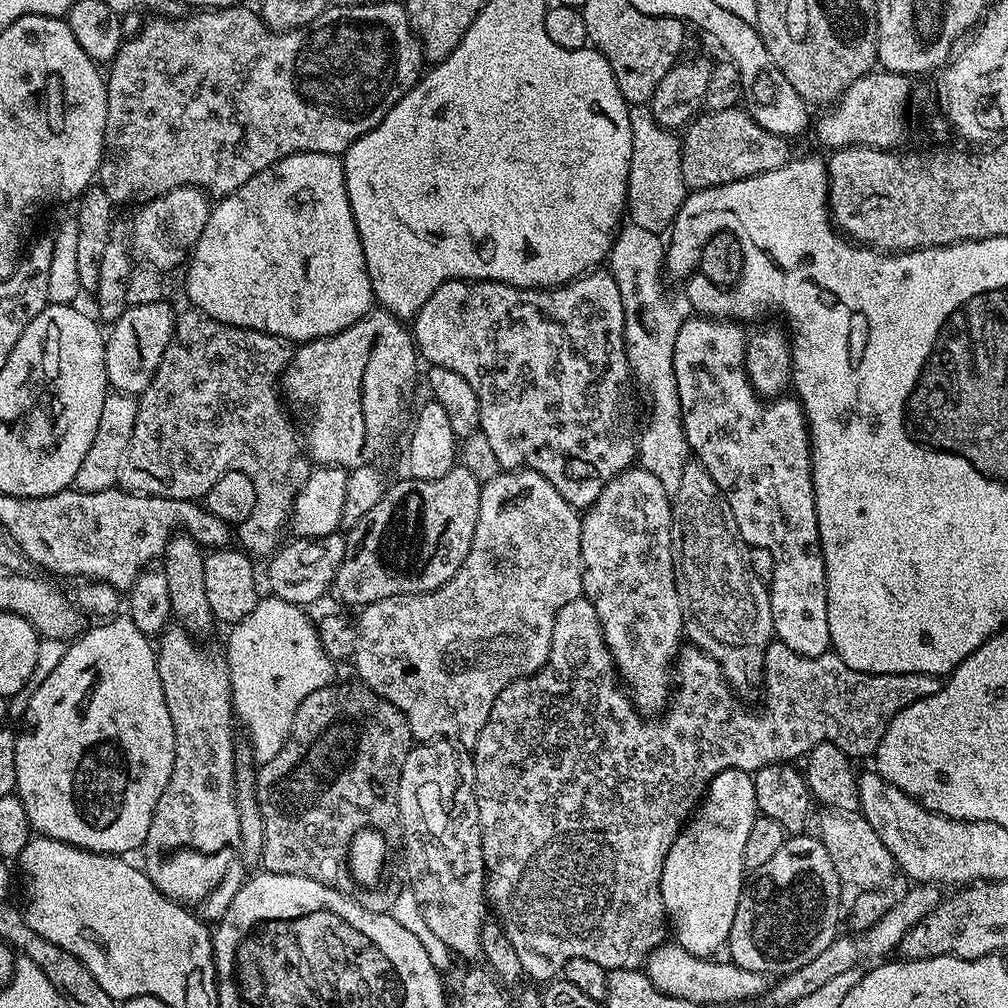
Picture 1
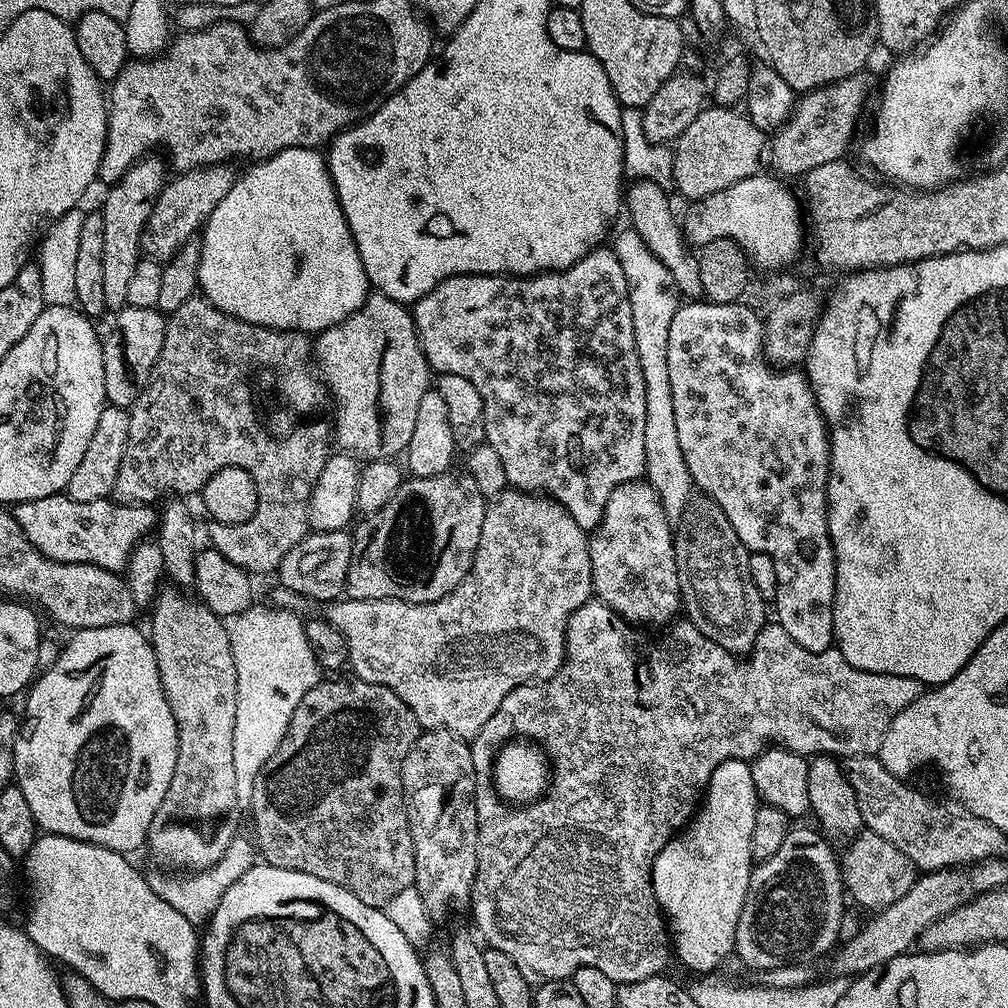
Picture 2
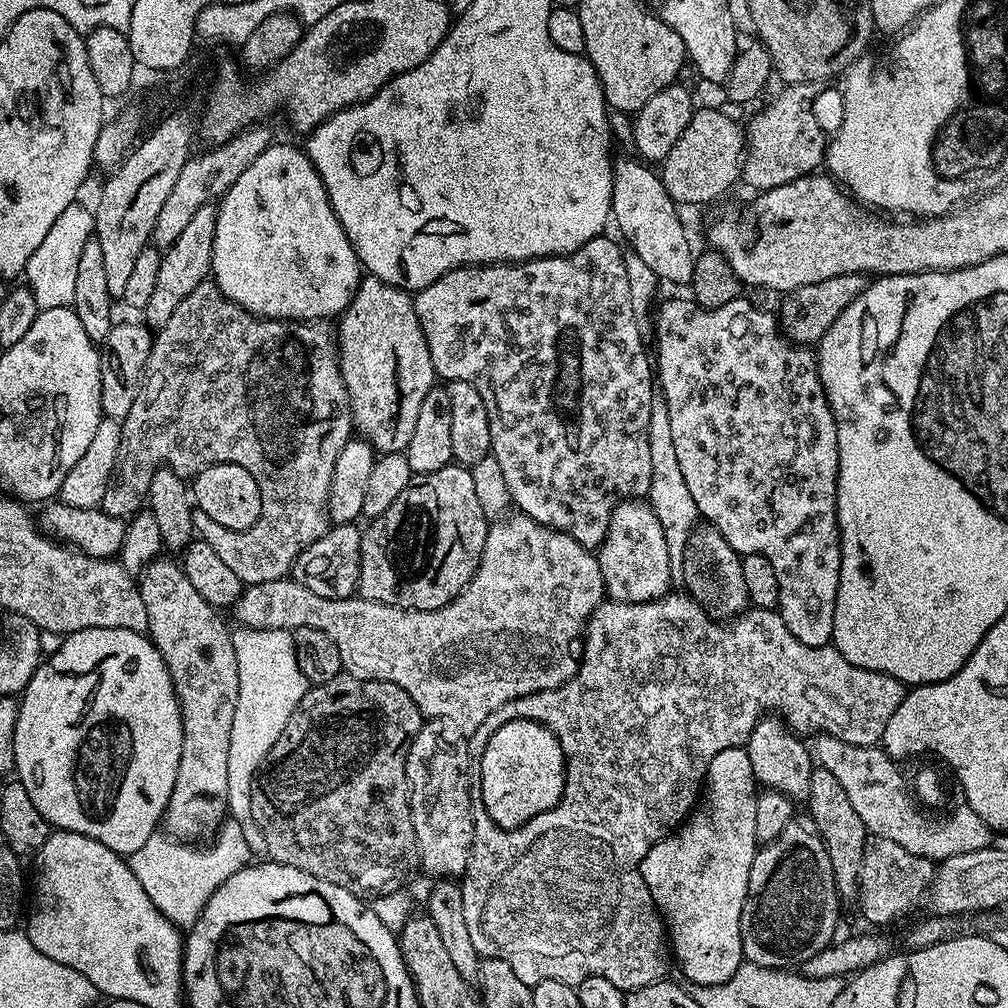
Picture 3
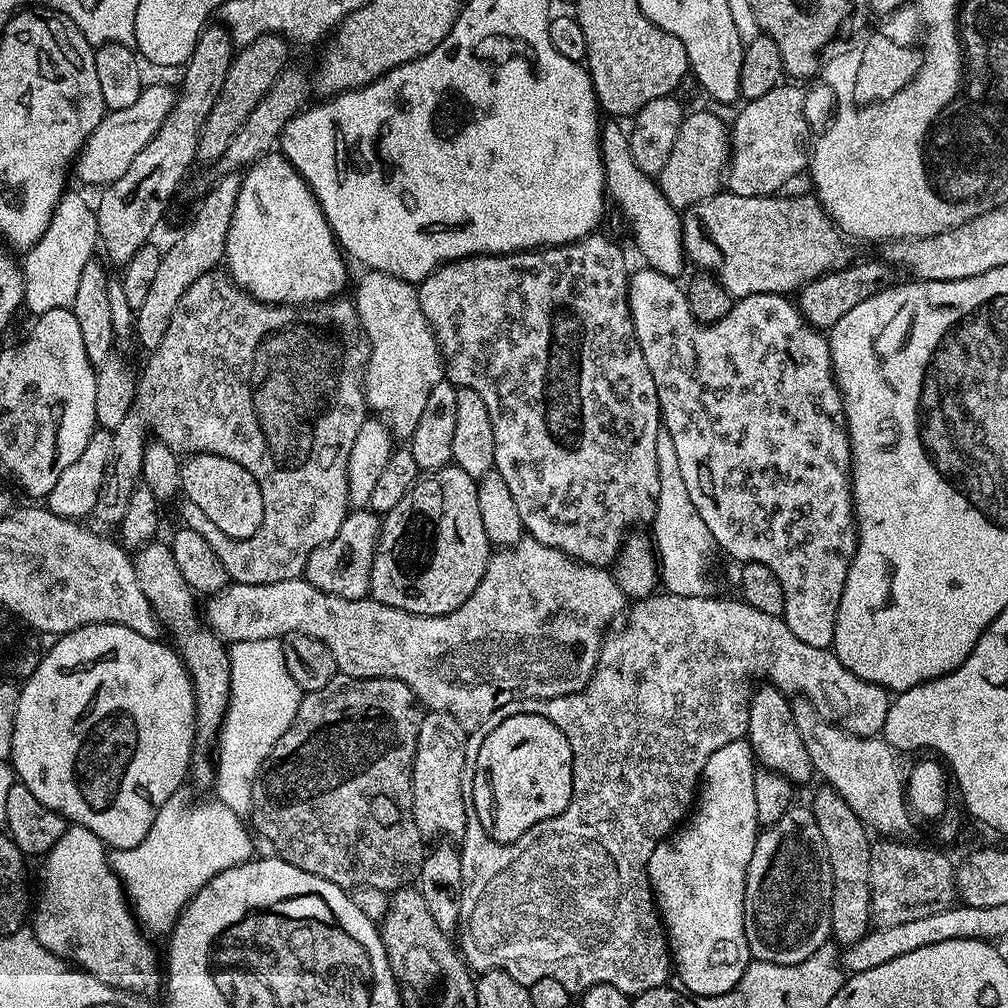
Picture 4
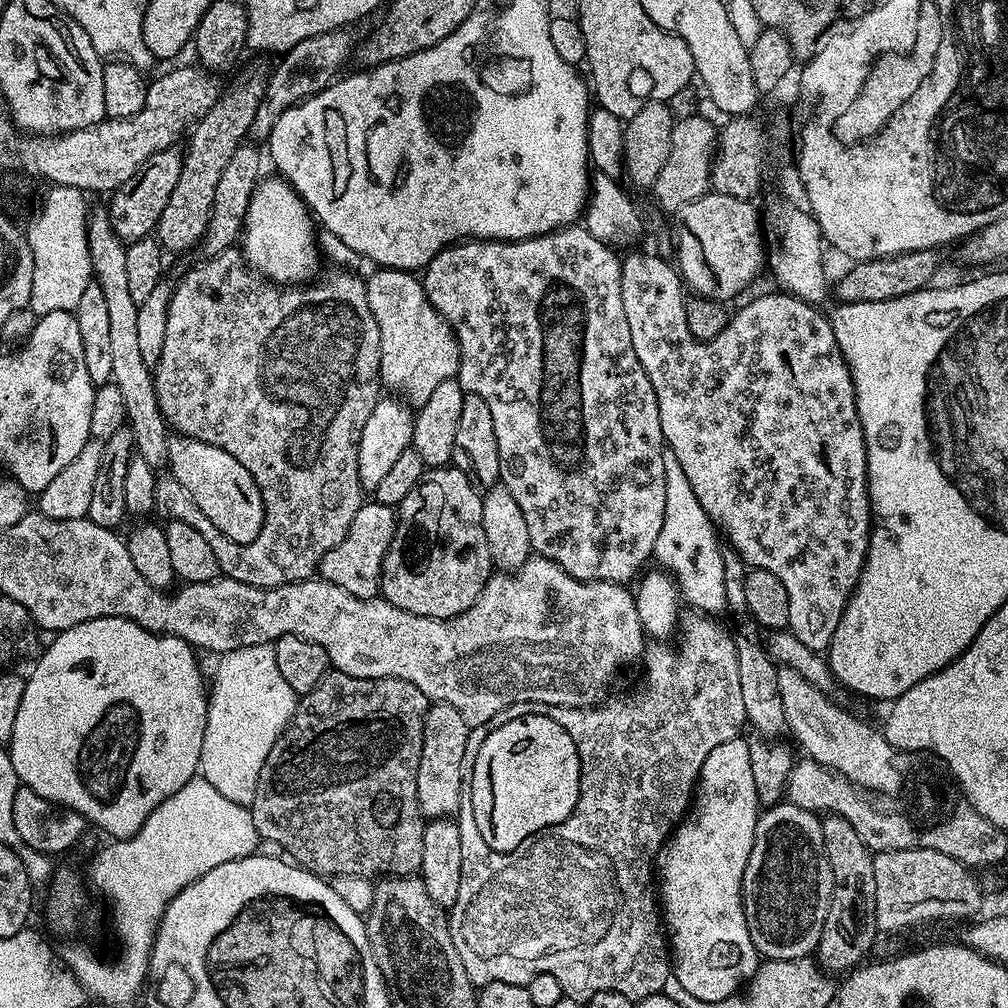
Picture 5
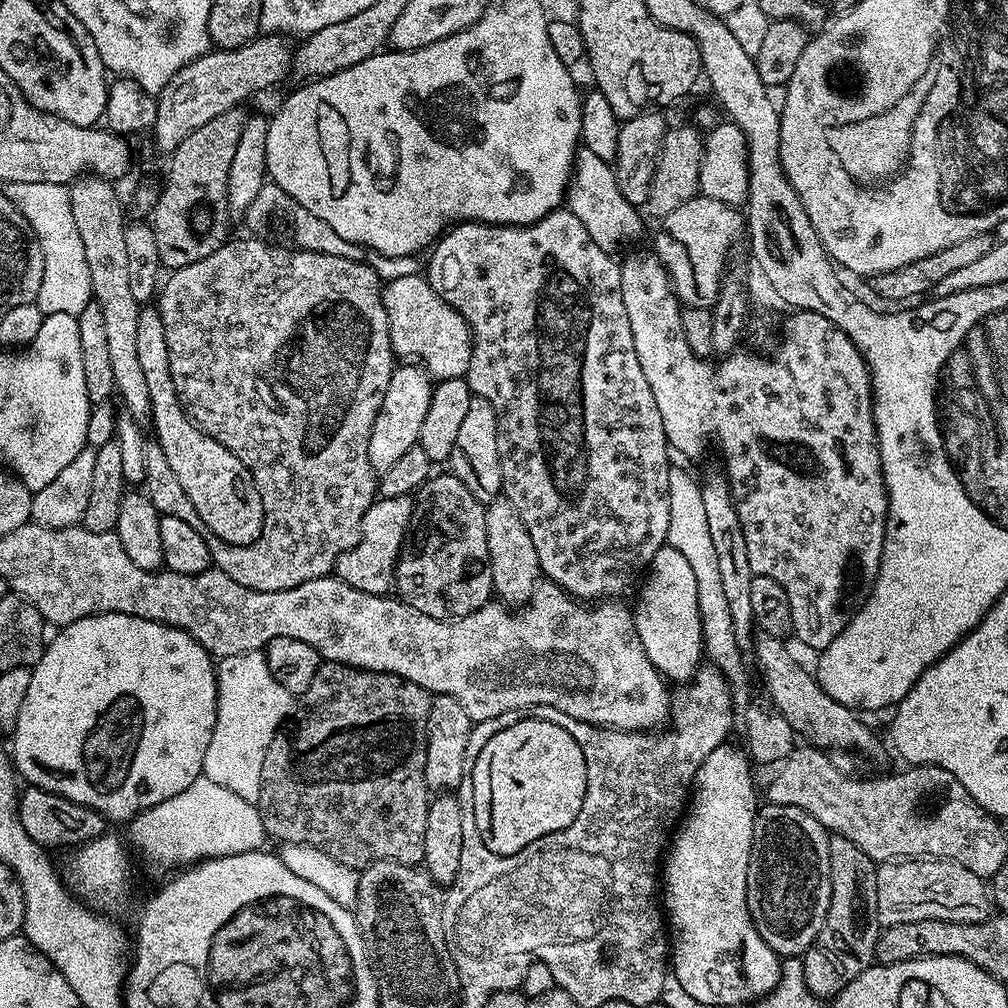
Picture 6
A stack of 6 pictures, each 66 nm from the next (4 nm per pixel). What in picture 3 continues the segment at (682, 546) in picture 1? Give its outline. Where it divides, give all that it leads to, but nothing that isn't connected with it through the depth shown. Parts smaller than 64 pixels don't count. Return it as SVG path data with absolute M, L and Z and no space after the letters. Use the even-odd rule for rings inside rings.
M697 523L692 529L688 546L684 550L682 569L687 595L697 600L709 616L720 622L728 622L741 615L749 607L746 583L742 574L742 557L722 538L713 524Z

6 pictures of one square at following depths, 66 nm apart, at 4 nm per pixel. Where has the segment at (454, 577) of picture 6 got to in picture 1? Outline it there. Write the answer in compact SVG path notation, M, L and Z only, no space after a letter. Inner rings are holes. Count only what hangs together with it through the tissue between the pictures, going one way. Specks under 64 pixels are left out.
M459 466L451 468L442 478L433 480L413 480L403 478L396 485L385 487L384 496L358 522L358 526L347 529L344 541L344 557L342 566L338 566L338 574L332 587L334 596L344 604L363 606L373 604L395 596L417 596L423 592L438 590L466 562L466 554L470 554L470 542L474 538L474 526L478 526L478 502L480 501L481 481L470 474L470 470Z

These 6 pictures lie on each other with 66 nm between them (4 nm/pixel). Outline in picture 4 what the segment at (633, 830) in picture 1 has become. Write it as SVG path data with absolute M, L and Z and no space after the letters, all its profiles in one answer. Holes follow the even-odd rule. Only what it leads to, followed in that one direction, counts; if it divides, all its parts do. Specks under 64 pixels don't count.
M653 594L635 601L627 609L628 621L620 629L617 627L611 634L605 635L604 642L600 646L600 657L596 663L594 674L581 692L549 700L515 700L502 706L494 714L490 714L490 718L486 718L478 727L468 732L466 758L464 759L464 770L468 774L476 769L478 750L482 750L482 742L486 742L486 734L490 734L490 730L494 730L494 726L506 722L506 718L510 718L514 714L534 714L554 722L554 726L558 726L558 730L562 730L562 734L566 734L566 742L570 742L570 750L572 751L572 797L566 810L562 810L562 814L538 822L538 826L526 830L526 834L522 834L522 838L509 844L500 844L493 840L480 820L472 818L468 821L466 835L459 845L460 861L462 862L462 918L458 925L458 937L460 936L458 946L462 951L464 963L473 973L502 970L506 974L510 974L510 978L529 986L542 978L554 978L558 982L562 982L562 986L566 986L566 990L570 994L583 994L587 988L595 984L609 984L623 992L639 994L651 988L665 987L669 983L670 949L668 938L656 906L654 889L648 882L650 854L654 850L654 846L658 846L658 842L669 835L689 815L694 804L694 797L698 792L700 775L706 766L706 761L710 759L710 754L714 754L714 750L726 746L726 742L743 740L747 737L748 699L752 697L754 691L752 676L764 676L760 678L774 685L781 692L795 694L797 697L812 701L816 711L824 719L832 724L837 724L838 727L850 734L879 737L883 733L890 703L890 693L887 688L878 686L874 682L866 682L850 670L846 670L846 666L842 666L842 662L838 662L838 658L831 648L809 646L806 642L802 642L802 638L794 638L790 626L783 618L756 610L754 606L748 605L743 598L715 600L714 597L715 595L712 594L706 596Z

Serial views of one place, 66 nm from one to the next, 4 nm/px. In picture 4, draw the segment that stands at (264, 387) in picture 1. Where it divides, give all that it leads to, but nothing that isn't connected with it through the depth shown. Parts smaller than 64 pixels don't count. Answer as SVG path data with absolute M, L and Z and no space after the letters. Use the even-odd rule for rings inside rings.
M216 269L207 272L201 278L187 288L185 294L182 294L181 301L178 302L177 309L174 310L173 317L170 318L169 329L166 330L165 337L162 342L149 353L148 365L144 368L144 373L138 376L138 385L135 391L135 405L126 414L122 424L114 429L112 433L112 464L108 467L108 476L104 479L102 490L98 494L98 502L96 503L96 510L94 513L95 519L100 519L104 524L112 524L112 526L119 526L122 518L126 514L126 506L130 502L130 494L135 490L137 484L141 483L142 477L140 475L140 467L142 466L142 458L144 457L144 445L149 443L150 435L148 436L148 428L153 428L155 439L161 440L166 446L170 446L170 450L174 450L177 454L214 454L222 458L230 458L230 462L238 462L238 466L242 466L254 478L254 482L258 482L258 490L262 490L262 506L264 507L264 517L259 524L258 530L249 539L231 539L228 534L222 532L215 523L212 524L196 524L196 532L202 534L202 538L213 547L214 554L222 561L222 566L226 566L229 577L237 584L269 584L270 582L286 582L287 580L295 580L303 577L304 567L310 558L310 554L314 554L314 550L318 550L318 546L322 546L326 542L330 542L330 538L334 538L334 534L338 534L338 530L342 526L342 522L348 517L350 505L348 503L348 463L350 462L350 450L354 450L354 438L358 438L358 430L362 430L364 421L369 415L370 409L366 399L366 388L362 381L366 376L366 365L369 358L369 342L358 318L355 303L353 301L344 300L345 298L333 298L325 300L322 303L311 305L290 305L290 304L266 304L258 299L254 299L248 292L240 288L225 271Z

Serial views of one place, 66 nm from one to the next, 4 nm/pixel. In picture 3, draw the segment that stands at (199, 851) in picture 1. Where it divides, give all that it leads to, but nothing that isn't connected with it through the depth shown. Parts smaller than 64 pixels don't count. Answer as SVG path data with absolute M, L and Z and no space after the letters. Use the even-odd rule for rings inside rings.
M157 558L150 561L138 577L138 587L142 594L142 602L146 606L146 618L148 619L147 635L152 641L152 645L158 650L158 654L162 654L162 658L166 662L166 670L170 670L170 678L176 691L176 697L180 699L182 730L184 731L184 737L182 738L182 758L178 766L178 778L174 778L174 790L170 794L168 808L164 811L162 828L167 835L181 842L196 842L199 841L199 836L206 835L208 831L211 833L213 830L219 829L220 825L226 819L228 810L228 799L226 798L226 765L228 759L230 759L230 730L234 726L234 710L238 706L238 658L234 658L232 632L230 628L224 625L224 620L220 617L223 615L214 606L210 606L210 602L206 602L206 598L202 598L202 594L198 594L198 590L194 590L194 585L190 583L190 578L186 578L183 567L177 561L175 564L172 560L164 559Z

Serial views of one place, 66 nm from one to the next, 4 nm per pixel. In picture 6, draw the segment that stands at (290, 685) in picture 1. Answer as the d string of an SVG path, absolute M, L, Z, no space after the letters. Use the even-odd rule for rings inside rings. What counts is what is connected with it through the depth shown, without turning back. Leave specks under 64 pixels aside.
M263 651L223 657L216 670L216 721L210 746L206 746L203 776L226 786L238 798L256 804L262 790L262 762L284 719L294 712L294 697L270 674Z

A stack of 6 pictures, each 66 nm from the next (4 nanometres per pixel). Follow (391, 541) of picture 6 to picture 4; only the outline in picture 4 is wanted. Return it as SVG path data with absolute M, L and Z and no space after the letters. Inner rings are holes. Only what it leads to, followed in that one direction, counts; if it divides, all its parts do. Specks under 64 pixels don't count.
M352 510L342 522L338 534L330 538L310 558L304 567L303 579L326 594L351 600L365 599L370 593L370 570L374 566L376 543L380 537L382 520L371 510Z

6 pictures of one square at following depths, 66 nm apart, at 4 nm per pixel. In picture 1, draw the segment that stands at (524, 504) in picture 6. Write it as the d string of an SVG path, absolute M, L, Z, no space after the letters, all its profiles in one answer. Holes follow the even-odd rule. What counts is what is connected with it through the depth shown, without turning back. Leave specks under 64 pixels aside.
M593 270L562 284L558 288L515 288L493 280L447 280L418 310L411 321L410 331L416 341L419 355L424 356L433 368L454 370L454 374L462 374L466 382L478 394L478 414L480 415L480 431L486 434L490 447L494 450L494 458L498 458L501 469L515 470L529 468L542 474L577 510L587 510L602 494L604 487L618 474L633 467L638 460L638 424L632 421L632 404L628 401L628 380L633 379L632 368L627 362L627 350L623 336L623 308L621 291L608 270Z

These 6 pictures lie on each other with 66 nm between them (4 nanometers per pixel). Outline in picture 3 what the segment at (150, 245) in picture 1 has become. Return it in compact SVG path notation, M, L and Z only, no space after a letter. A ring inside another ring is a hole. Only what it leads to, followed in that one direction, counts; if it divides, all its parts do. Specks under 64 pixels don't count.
M264 122L254 124L227 143L209 147L209 152L197 151L188 157L186 166L182 166L182 174L178 174L178 182L174 182L174 190L170 190L162 210L158 213L158 222L154 222L151 243L155 247L163 250L178 242L182 230L189 225L190 218L194 218L194 214L198 214L204 204L219 201L226 194L226 190L234 186L238 174L245 172L246 166L250 166L250 162L254 162L254 158L258 158L262 150L273 144L274 136L268 126Z

